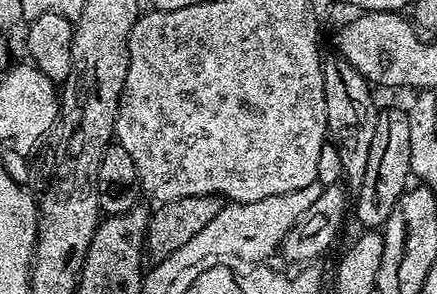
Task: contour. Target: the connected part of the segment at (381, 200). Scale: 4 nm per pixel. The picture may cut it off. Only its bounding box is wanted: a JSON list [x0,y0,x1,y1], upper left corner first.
[355,109,411,231]

